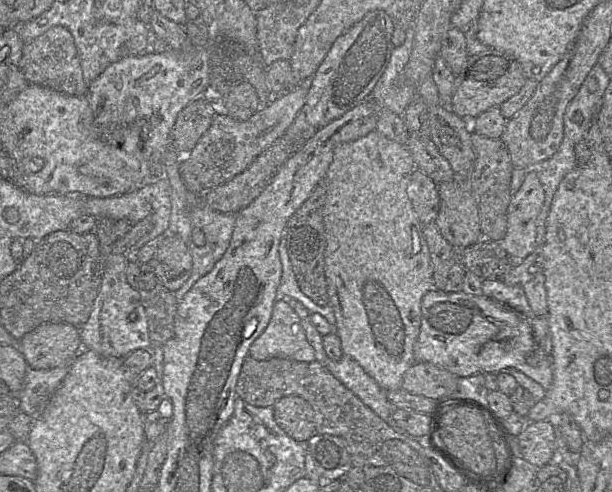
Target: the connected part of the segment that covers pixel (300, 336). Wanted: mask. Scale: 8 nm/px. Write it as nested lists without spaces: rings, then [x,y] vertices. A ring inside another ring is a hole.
[[[278,298],[275,301],[270,321],[249,347],[248,356],[257,361],[271,358],[316,361],[315,351],[307,341],[300,318],[290,300]]]

